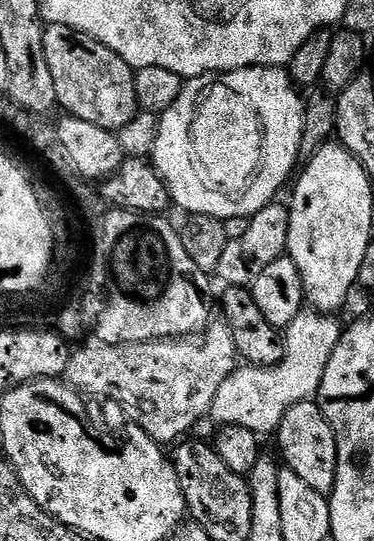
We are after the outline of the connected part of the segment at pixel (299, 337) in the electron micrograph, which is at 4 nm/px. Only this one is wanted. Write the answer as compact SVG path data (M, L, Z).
M321 312L298 314L284 331L284 360L275 366L246 364L241 367L243 370L235 369L231 372L224 384L220 384L220 392L216 392L209 417L215 418L219 427L239 426L259 436L273 435L284 420L288 408L311 401L317 395L324 380L324 368L328 368L328 360L332 360L332 352L342 338L343 327L338 326L336 319Z

